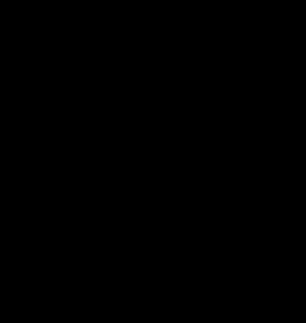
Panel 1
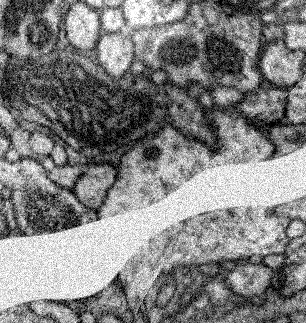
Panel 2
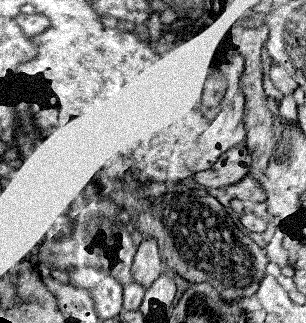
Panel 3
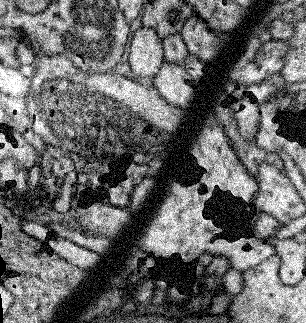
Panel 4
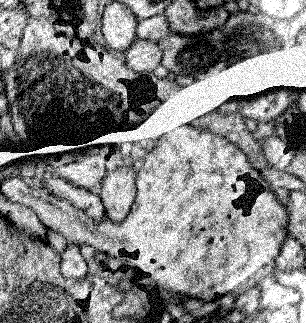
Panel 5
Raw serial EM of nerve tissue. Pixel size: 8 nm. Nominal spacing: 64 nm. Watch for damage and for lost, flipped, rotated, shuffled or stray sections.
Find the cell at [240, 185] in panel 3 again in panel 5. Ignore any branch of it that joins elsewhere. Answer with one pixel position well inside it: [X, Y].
[84, 175]

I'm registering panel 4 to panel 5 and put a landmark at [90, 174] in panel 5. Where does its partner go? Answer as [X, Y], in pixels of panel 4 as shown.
[121, 197]

